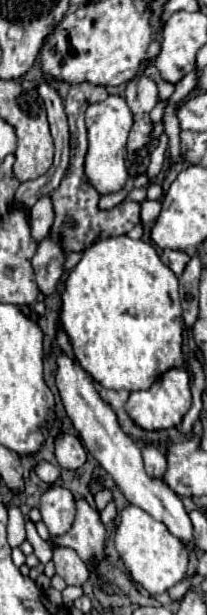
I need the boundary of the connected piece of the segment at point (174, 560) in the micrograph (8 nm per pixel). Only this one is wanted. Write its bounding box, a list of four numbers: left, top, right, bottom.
[114,505,188,595]

